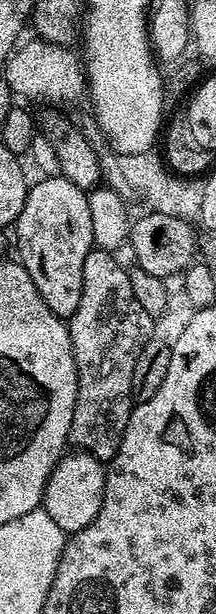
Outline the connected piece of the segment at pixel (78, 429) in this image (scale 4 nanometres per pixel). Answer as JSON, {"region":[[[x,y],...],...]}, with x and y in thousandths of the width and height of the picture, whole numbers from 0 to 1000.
{"region":[[[426,407],[407,414],[407,420],[389,420],[389,466],[370,479],[370,498],[352,498],[352,505],[315,516],[315,533],[324,537],[324,555],[333,557],[333,577],[352,596],[352,609],[361,611],[361,634],[352,635],[352,661],[343,663],[343,679],[333,681],[333,694],[324,695],[319,721],[338,725],[366,736],[403,736],[426,746],[500,752],[537,739],[537,733],[565,718],[574,700],[593,694],[593,681],[611,669],[611,603],[630,603],[630,583],[648,583],[648,570],[667,570],[667,564],[704,552],[694,541],[722,528],[718,516],[685,511],[685,505],[667,505],[667,498],[648,498],[648,492],[630,492],[630,479],[611,479],[611,459],[602,458],[602,445],[546,425],[551,419],[523,410],[477,410],[468,407]]]}

